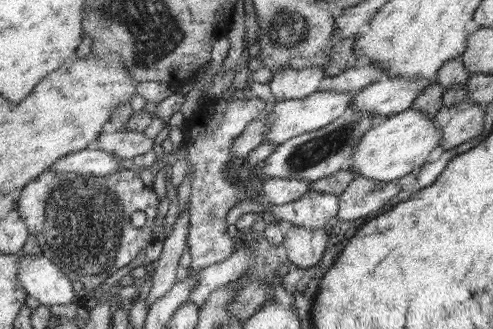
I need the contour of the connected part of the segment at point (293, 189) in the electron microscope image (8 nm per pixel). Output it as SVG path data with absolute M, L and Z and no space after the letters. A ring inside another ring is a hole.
M269 178L263 183L263 194L272 205L288 204L302 198L310 186L309 180Z

